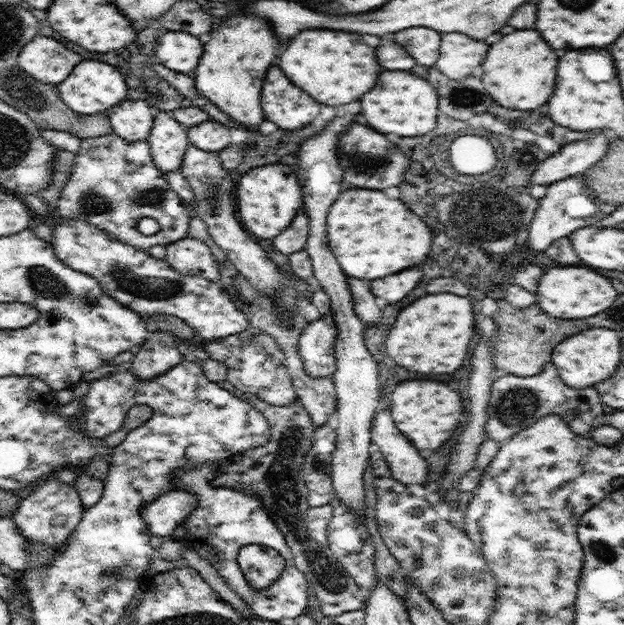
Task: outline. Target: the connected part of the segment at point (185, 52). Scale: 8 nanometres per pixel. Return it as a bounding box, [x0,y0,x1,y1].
[155,32,202,74]

